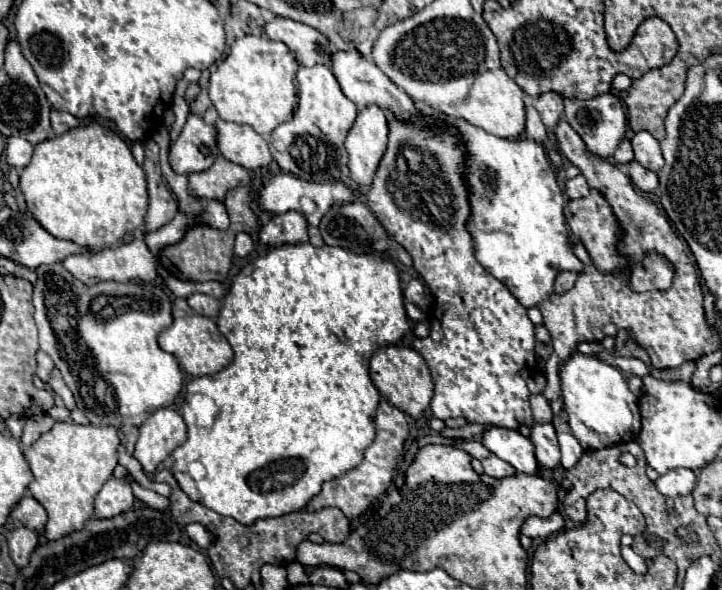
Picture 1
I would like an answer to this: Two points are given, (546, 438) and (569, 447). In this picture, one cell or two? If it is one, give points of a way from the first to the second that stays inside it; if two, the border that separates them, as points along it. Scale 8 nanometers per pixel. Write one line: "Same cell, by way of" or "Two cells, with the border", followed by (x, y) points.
Two cells, with the border (557, 434), (561, 453), (560, 467)

